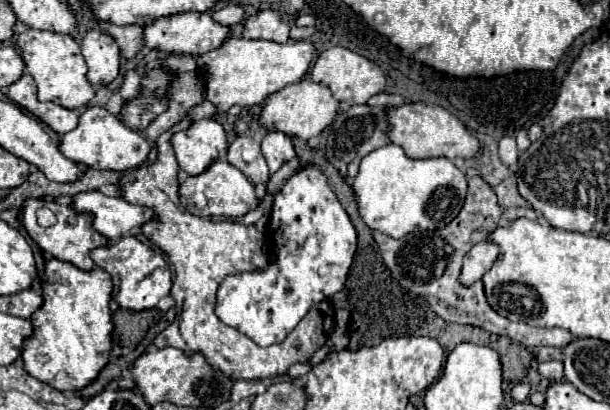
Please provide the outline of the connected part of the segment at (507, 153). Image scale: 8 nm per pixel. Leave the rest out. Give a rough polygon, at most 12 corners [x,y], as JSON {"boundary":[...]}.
{"boundary":[[500,140],[498,154],[502,164],[514,166],[518,160],[516,140]]}

